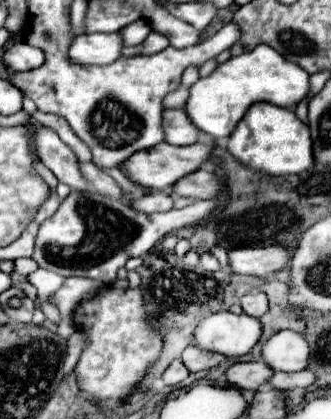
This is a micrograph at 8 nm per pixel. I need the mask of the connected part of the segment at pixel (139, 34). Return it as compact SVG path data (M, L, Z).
M132 22L130 26L124 26L120 30L124 46L138 46L140 42L146 40L148 34L150 34L150 26L146 26L146 22Z

